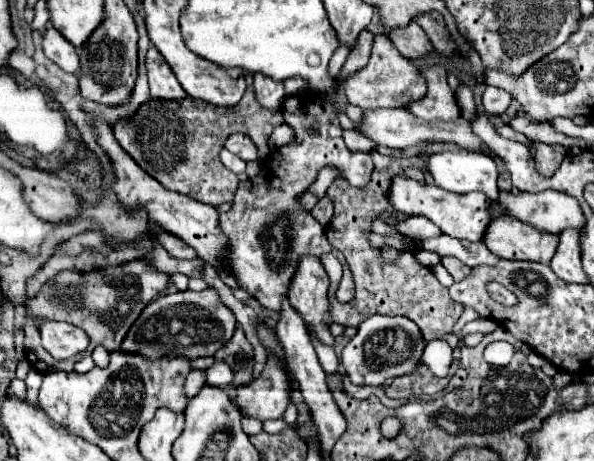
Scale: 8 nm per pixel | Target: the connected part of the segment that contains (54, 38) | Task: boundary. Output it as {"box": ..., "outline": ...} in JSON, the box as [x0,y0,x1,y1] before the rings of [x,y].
{"box":[44,28,80,72],"outline":[[[48,28],[44,34],[44,54],[64,72],[80,70],[80,58],[76,54],[76,48],[70,46],[70,42],[64,42],[56,28]]]}

